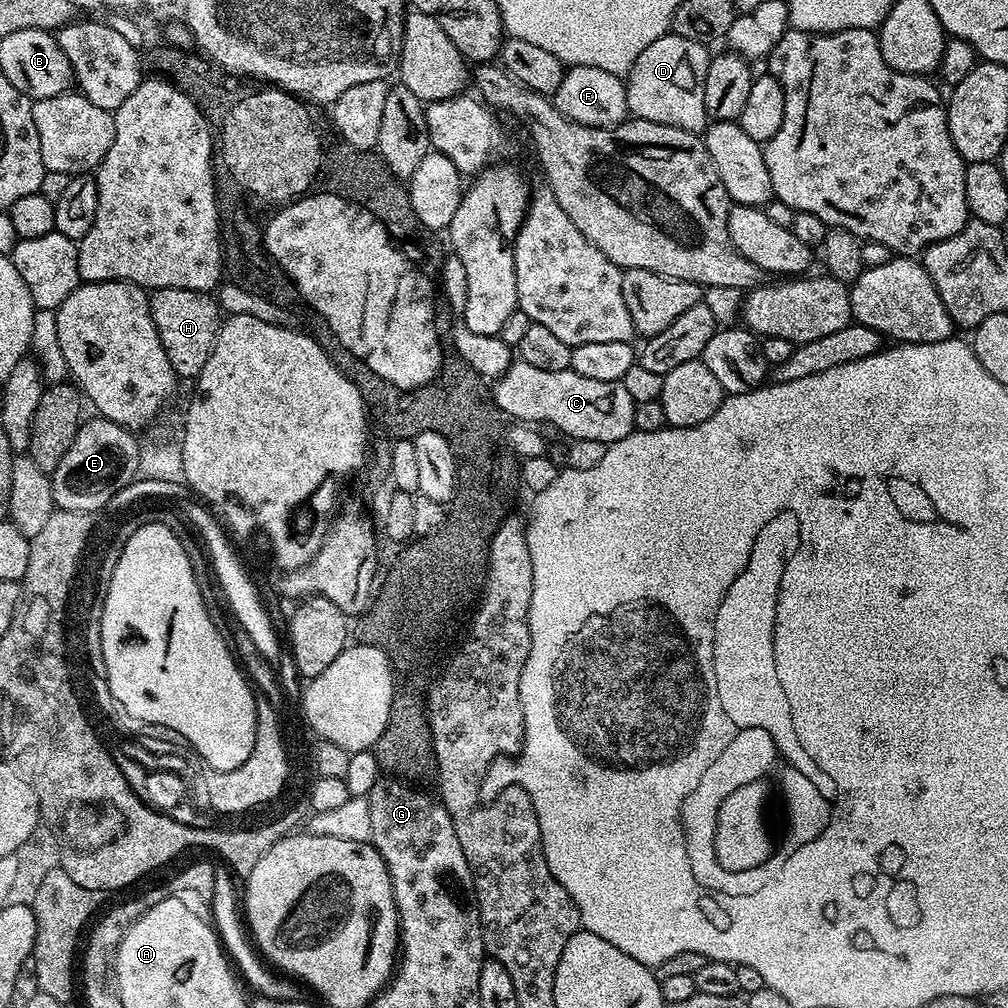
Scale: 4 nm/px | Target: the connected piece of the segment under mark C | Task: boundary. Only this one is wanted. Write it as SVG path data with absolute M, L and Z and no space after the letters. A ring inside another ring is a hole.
M513 362L495 384L496 406L505 417L514 416L518 422L554 422L569 441L593 440L610 445L634 431L637 404L621 381L598 382L595 378L582 378L582 374L571 370L551 372Z

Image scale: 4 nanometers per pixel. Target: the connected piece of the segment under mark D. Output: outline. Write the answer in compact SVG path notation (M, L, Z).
M669 34L658 38L658 42L650 42L650 46L638 54L638 62L634 62L626 77L624 89L629 113L638 120L703 133L710 123L704 105L709 59L709 49L697 40Z

